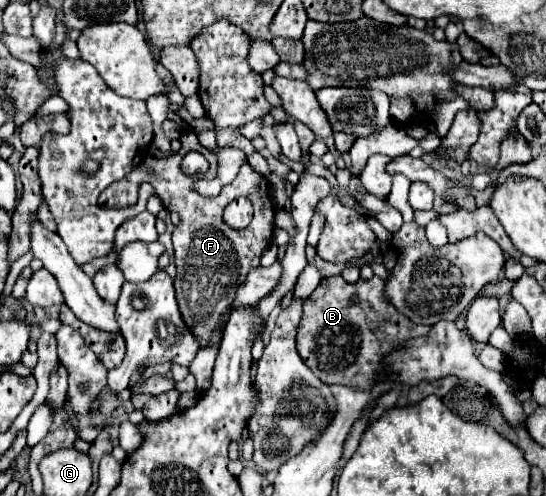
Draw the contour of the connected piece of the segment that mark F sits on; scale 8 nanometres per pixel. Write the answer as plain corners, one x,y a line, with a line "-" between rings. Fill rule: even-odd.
185,131
181,135
181,151
165,157
155,159
147,157
141,165
137,165
125,179
113,183
109,189
105,189
99,195
99,207
131,207
133,205
133,191
137,193
137,187
141,183
151,183
157,189
159,199
163,201
167,211
175,211
179,215
179,223
173,231
173,247
175,247
175,265
177,265
177,277
175,277
175,291
177,291
177,303
181,317
185,319
185,325
189,331
197,337
201,349
209,347
211,333
223,331
227,323
227,313
233,309
233,301
237,295
239,285
245,283
245,277
249,269
259,267
261,253
269,247
269,241
273,239
273,201
267,193
267,179
257,173
249,163
245,163
237,175
237,179
221,189
221,195
215,199
205,199
197,195
191,185
199,177
189,177
181,171
181,161
189,151
199,151
209,161
209,171
205,175
217,175
217,155
209,149
201,147
197,141
197,135
-
237,197
247,197
253,203
255,215
249,227
245,229
231,229
223,221
223,209

